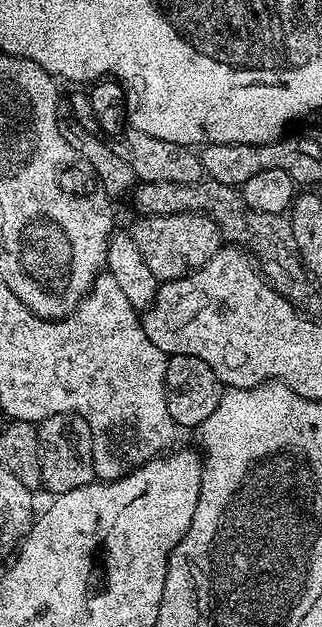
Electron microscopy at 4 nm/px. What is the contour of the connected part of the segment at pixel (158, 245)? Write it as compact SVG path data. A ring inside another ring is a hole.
M197 211L175 215L147 215L135 220L132 234L136 249L140 249L140 257L144 257L148 269L152 269L159 281L182 279L191 271L197 271L224 245L216 221Z

